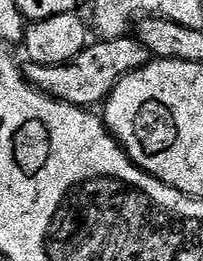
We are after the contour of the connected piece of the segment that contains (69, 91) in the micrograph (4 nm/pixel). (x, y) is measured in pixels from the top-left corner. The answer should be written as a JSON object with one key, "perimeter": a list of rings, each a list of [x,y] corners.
{"perimeter":[[[129,34],[114,40],[101,38],[96,42],[98,44],[90,43],[86,46],[69,64],[43,66],[26,63],[23,68],[25,81],[32,88],[41,91],[44,96],[62,100],[71,106],[92,109],[94,106],[104,105],[119,81],[148,64],[151,57],[141,41]]]}

